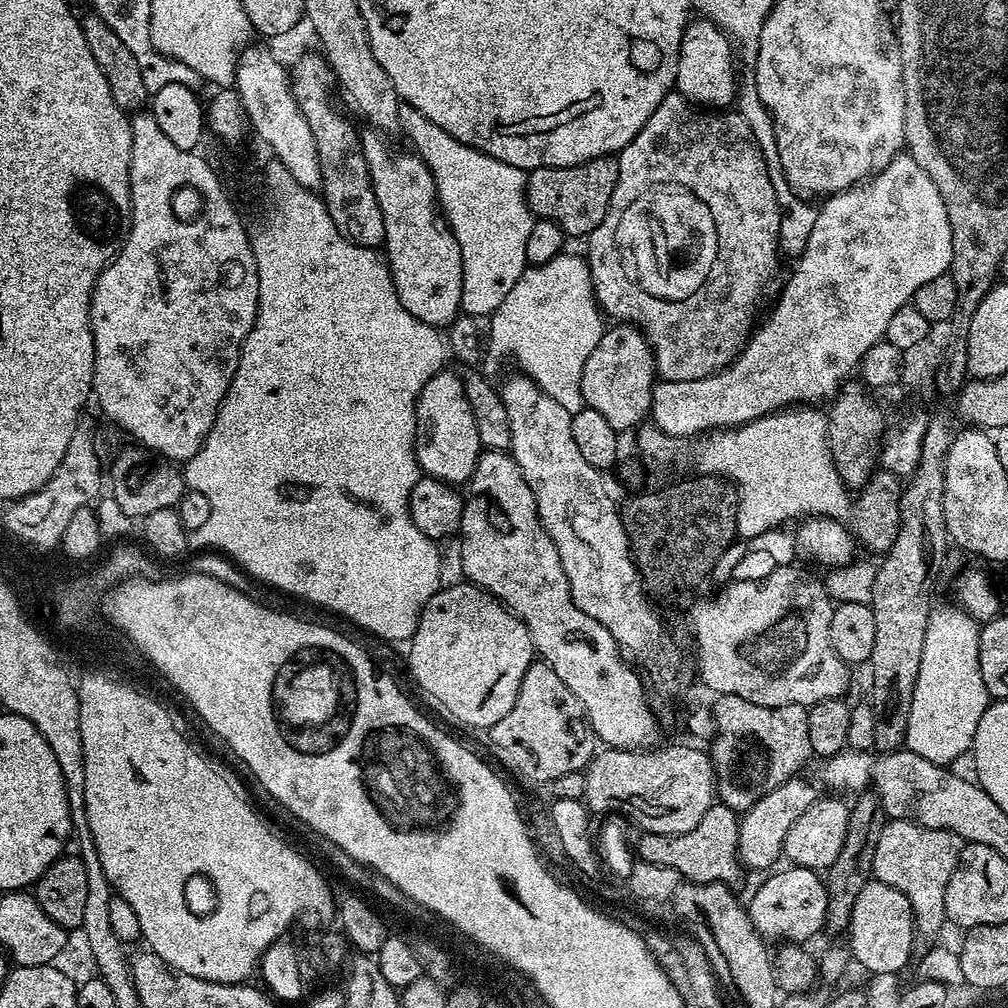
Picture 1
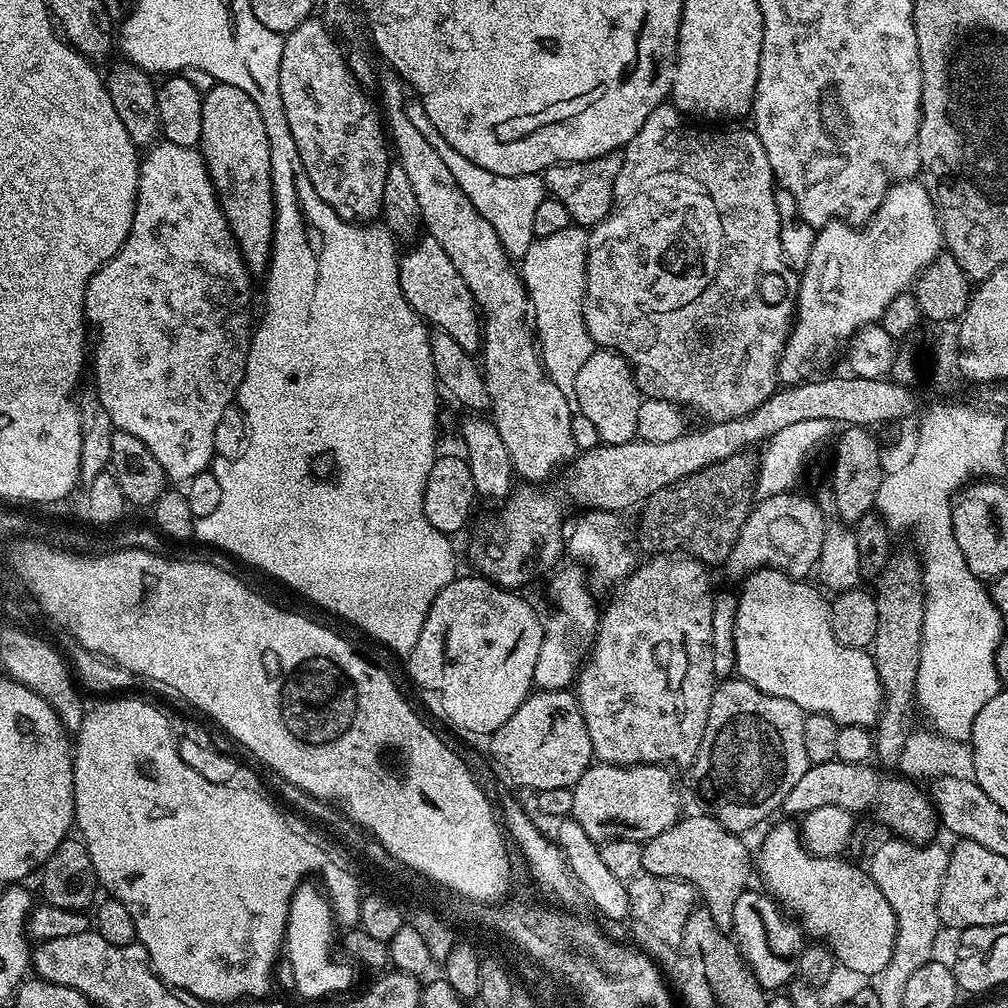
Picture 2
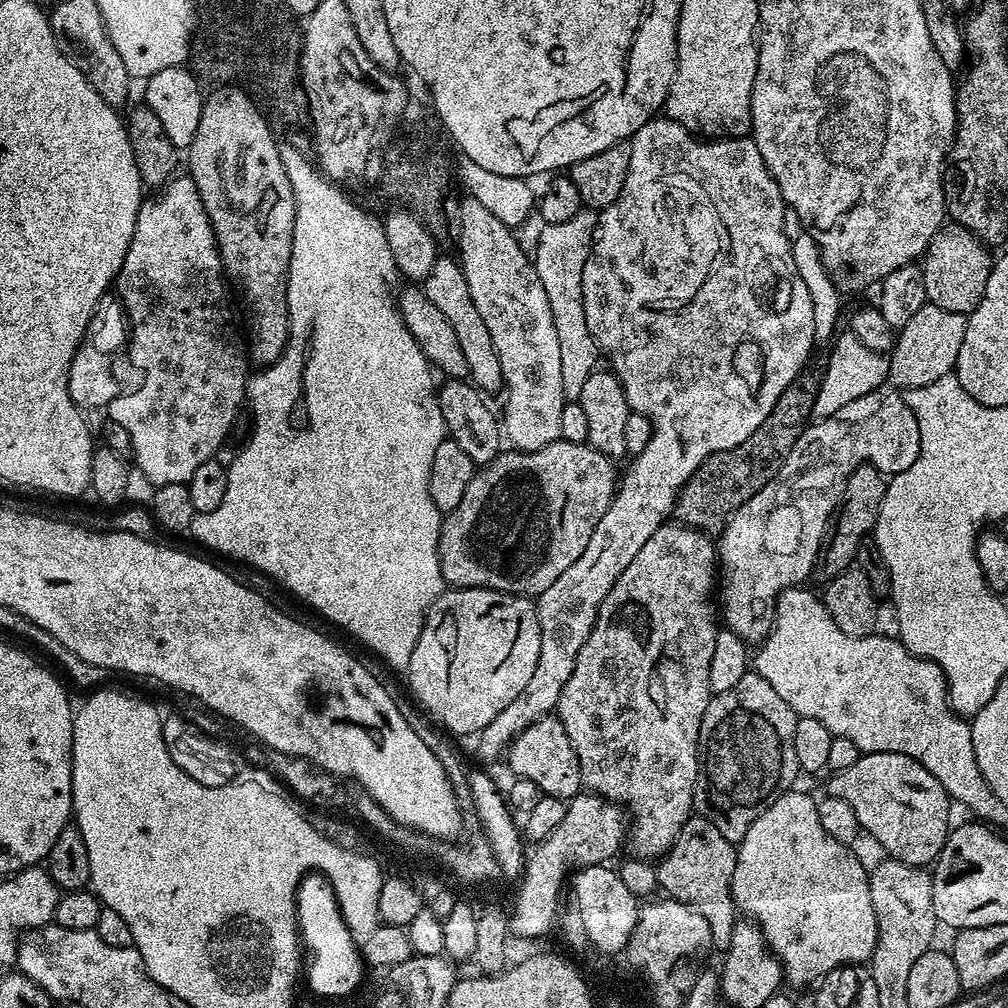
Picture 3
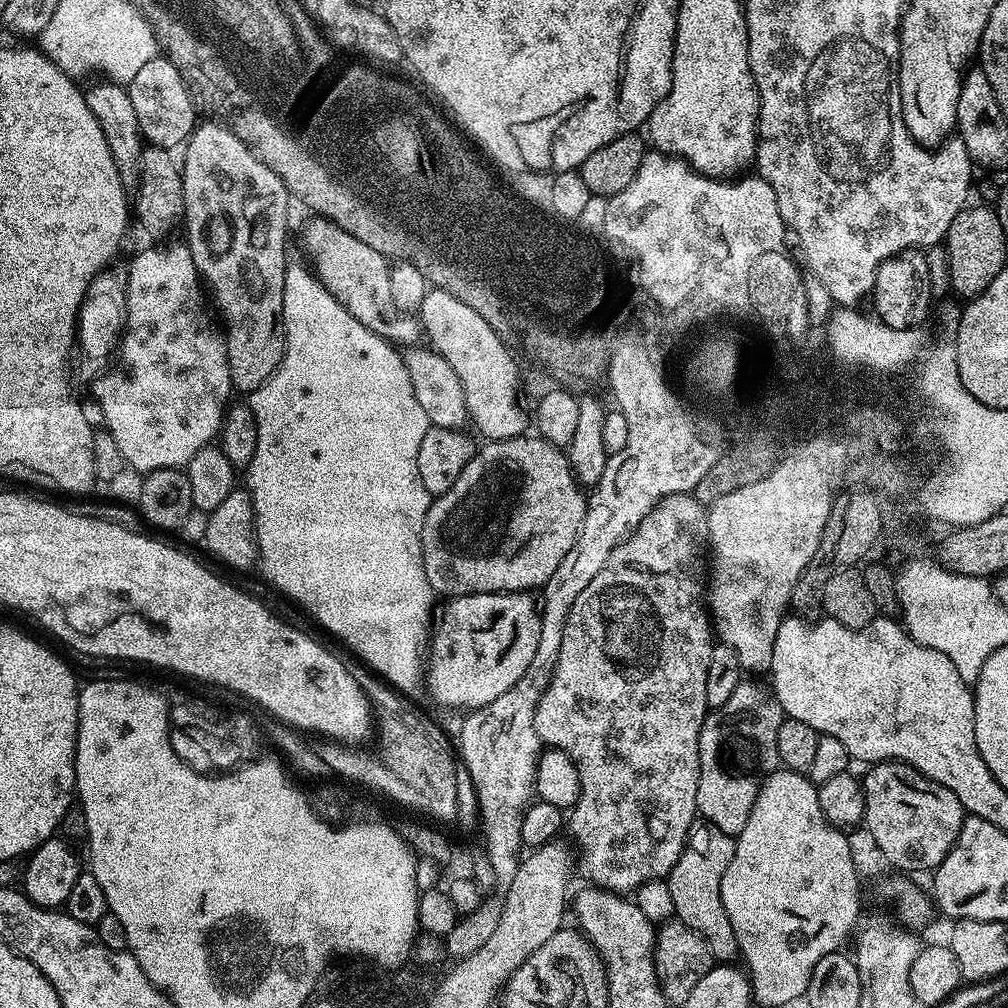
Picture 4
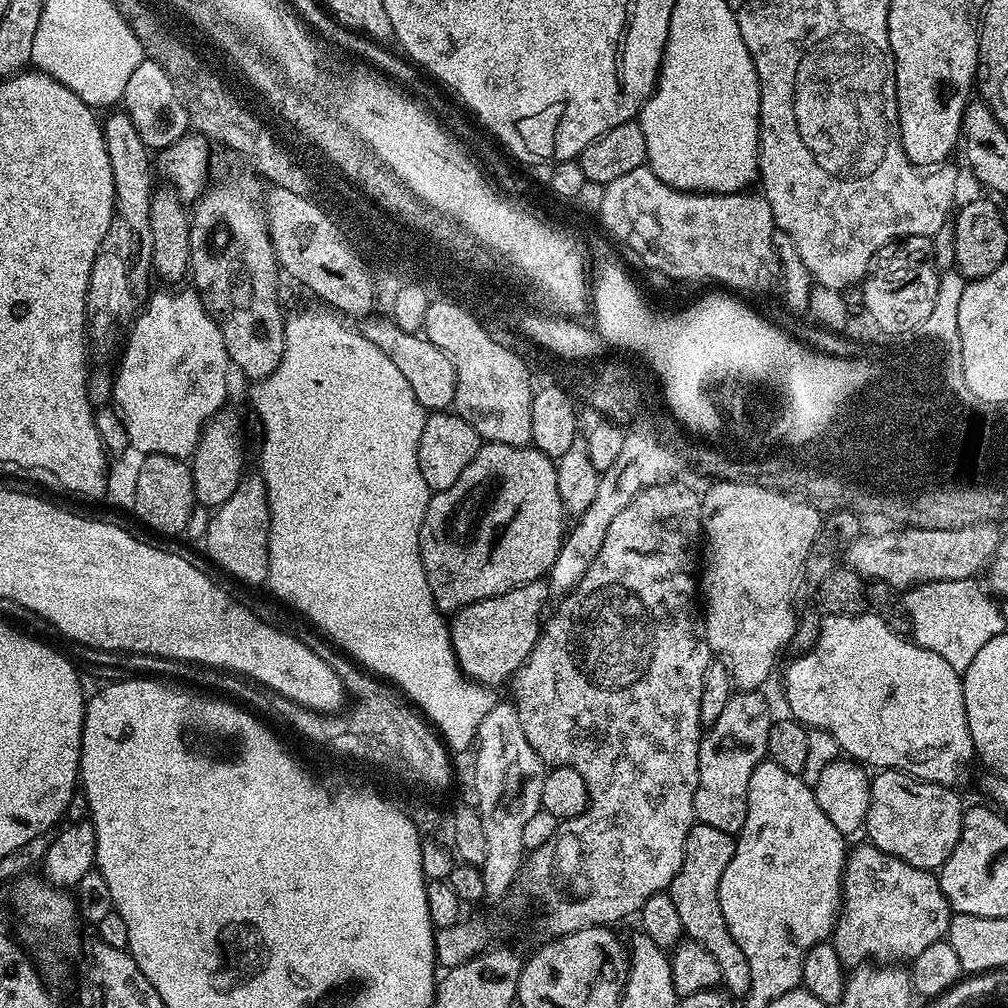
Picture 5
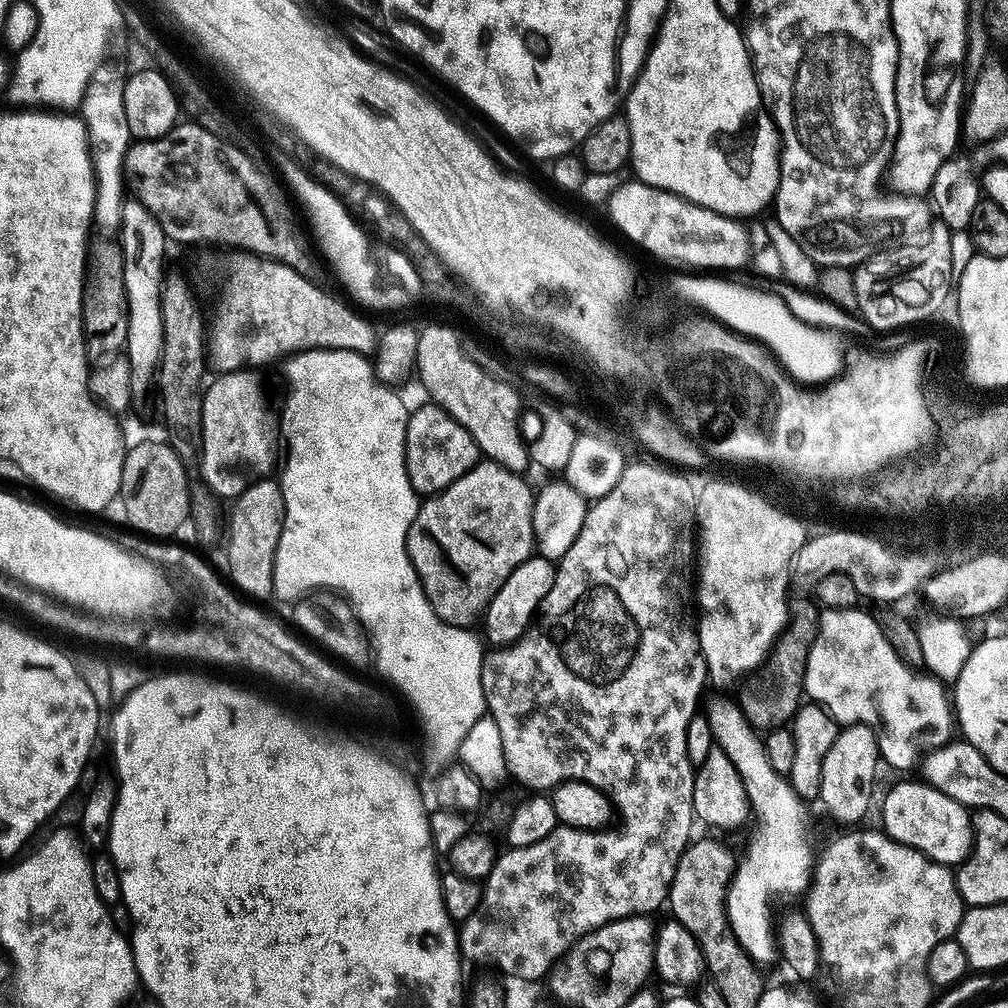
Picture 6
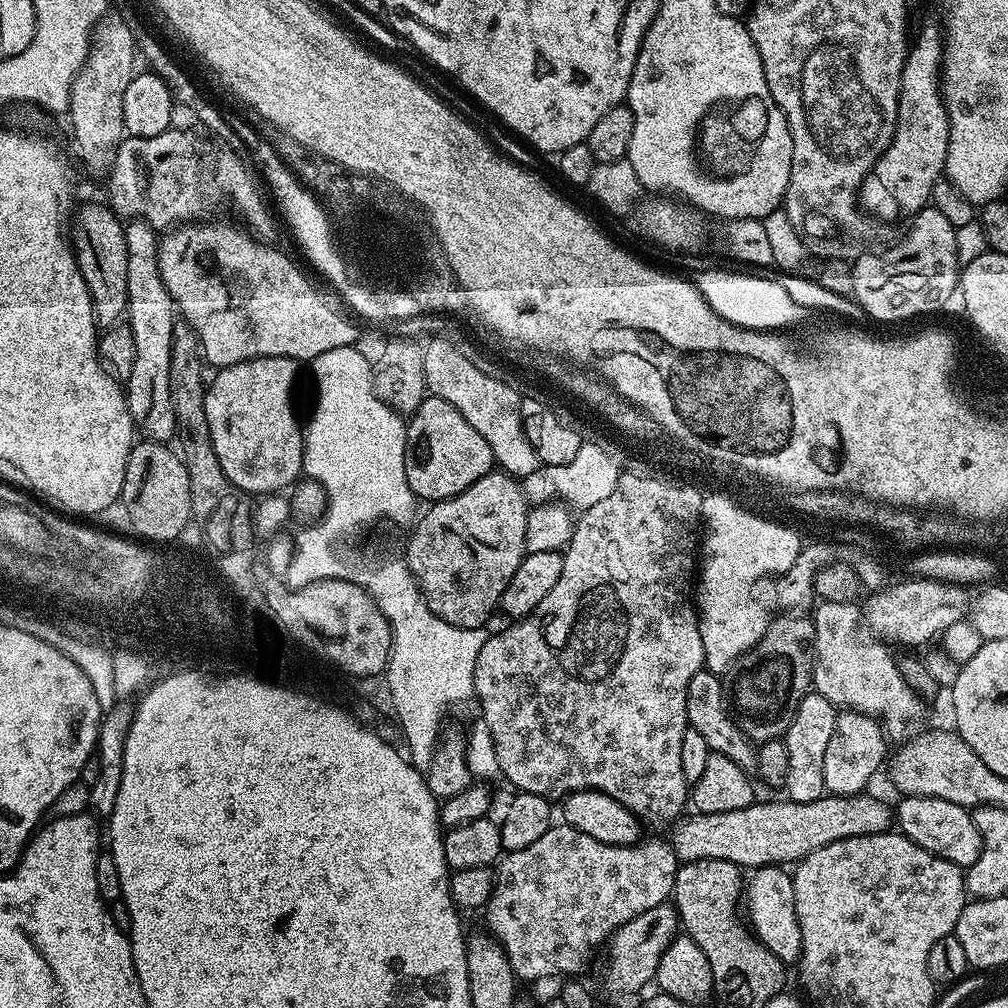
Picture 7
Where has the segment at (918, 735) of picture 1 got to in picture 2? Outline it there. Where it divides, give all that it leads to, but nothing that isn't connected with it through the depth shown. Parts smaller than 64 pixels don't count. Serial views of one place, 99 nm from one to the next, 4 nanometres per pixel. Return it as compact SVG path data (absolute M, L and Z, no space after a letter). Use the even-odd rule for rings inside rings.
M936 404L925 410L924 417L922 412L920 429L914 432L916 452L906 466L885 475L882 486L878 486L875 506L888 531L899 534L909 528L912 540L920 551L918 560L922 565L924 621L915 695L919 711L924 711L925 718L932 723L930 728L933 733L960 741L971 737L974 718L978 718L982 706L986 706L986 702L990 702L990 698L994 698L1002 687L996 669L996 651L1005 635L1005 617L994 606L985 581L976 577L966 564L951 524L953 495L973 478L996 478L1006 468L1002 458L1002 442L1006 438L1004 420L1000 417L1003 415L984 408L975 408L972 404Z

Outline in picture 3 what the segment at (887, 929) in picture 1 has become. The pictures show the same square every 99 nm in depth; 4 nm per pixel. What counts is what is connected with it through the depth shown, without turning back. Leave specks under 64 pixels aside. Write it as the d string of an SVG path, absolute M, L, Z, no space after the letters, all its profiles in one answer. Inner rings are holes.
M796 791L783 792L767 810L758 814L758 818L754 818L754 826L750 826L750 830L746 830L746 838L740 840L736 850L736 865L732 879L732 901L735 902L737 909L745 917L751 918L760 929L760 933L764 935L764 941L780 961L787 983L815 985L830 970L843 968L846 964L863 965L871 961L872 951L878 938L878 918L874 914L874 902L870 902L869 869L867 867L864 869L863 862L852 853L853 849L849 845L838 842L838 838L830 838L830 834L822 830L816 800L808 797L804 792Z

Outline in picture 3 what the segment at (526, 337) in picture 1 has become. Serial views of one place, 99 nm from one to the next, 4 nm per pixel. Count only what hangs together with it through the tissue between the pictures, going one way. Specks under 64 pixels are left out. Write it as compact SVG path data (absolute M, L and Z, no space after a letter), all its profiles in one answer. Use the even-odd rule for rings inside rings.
M582 206L573 218L563 224L543 225L536 250L532 252L536 273L550 301L551 316L554 318L558 344L561 347L563 390L565 399L570 402L580 398L582 385L595 371L596 360L600 358L600 351L589 334L589 327L586 326L581 290L582 270L596 238L598 224L599 213L595 209Z

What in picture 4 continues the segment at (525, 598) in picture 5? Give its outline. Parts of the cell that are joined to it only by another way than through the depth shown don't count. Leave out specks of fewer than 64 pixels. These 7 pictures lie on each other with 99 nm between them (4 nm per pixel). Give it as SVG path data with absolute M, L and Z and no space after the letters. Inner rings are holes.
M491 592L490 594L474 594L473 596L457 596L449 599L444 609L439 609L434 623L430 628L430 643L426 648L426 688L428 692L444 708L464 708L463 710L475 710L494 702L494 698L506 694L522 674L526 674L526 666L530 666L534 659L534 650L538 650L538 638L540 637L540 614L537 601L532 601L533 597L527 592Z

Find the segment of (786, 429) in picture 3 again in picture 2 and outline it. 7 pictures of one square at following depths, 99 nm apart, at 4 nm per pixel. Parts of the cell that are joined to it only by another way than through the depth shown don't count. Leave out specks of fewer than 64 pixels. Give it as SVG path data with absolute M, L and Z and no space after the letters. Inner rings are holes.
M742 451L730 456L722 458L720 462L714 462L710 466L706 466L702 470L698 470L694 474L690 474L686 478L682 478L678 482L670 482L670 486L662 486L662 490L654 490L654 494L650 494L650 498L644 501L640 512L640 544L648 551L648 554L683 554L691 556L694 560L699 560L705 566L713 566L712 564L723 565L728 559L728 555L732 552L734 542L738 538L738 534L742 530L742 526L746 522L748 513L754 507L754 501L757 499L756 495L756 474L758 471L758 464L755 459L748 457L747 451Z

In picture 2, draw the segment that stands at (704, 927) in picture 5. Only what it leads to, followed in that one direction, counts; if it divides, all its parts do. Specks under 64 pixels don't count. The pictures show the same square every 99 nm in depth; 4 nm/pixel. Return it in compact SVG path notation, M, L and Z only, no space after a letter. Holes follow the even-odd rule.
M707 814L688 816L677 820L674 826L662 830L652 840L643 841L642 869L647 875L685 880L696 887L703 907L719 928L731 929L734 906L749 887L748 875L753 875L754 860L748 857L748 848L737 833L726 830Z

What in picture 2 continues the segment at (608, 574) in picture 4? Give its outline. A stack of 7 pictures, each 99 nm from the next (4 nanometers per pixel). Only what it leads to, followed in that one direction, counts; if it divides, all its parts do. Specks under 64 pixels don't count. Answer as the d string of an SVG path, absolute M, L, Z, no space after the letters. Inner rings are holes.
M656 554L644 565L637 567L627 580L619 585L616 597L603 609L599 625L594 633L592 644L592 657L588 665L583 665L579 671L578 679L574 684L574 695L580 703L582 718L586 722L586 730L590 734L593 757L601 764L658 764L661 766L677 766L684 764L691 766L696 761L696 755L702 742L702 734L706 734L706 718L710 714L710 702L716 692L718 683L714 672L711 657L711 618L713 617L714 587L708 581L709 569L699 560L683 554Z

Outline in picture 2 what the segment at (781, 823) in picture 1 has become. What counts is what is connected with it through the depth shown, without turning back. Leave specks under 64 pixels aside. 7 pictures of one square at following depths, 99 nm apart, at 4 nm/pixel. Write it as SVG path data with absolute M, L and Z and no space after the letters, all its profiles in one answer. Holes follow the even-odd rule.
M831 760L830 762L822 762L821 764L809 764L806 774L802 774L802 779L794 785L794 790L790 790L790 794L786 794L784 799L783 811L797 812L803 814L810 810L818 810L818 806L842 806L848 812L861 814L860 812L873 812L886 827L889 833L895 834L897 837L911 840L913 844L923 844L931 841L932 836L938 829L938 817L936 805L932 801L931 795L927 791L924 792L919 788L917 781L912 778L905 778L903 775L883 776L879 772L879 767L872 768L871 763L851 764L850 762L842 762L841 760Z

